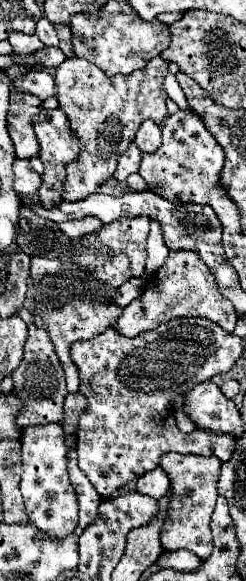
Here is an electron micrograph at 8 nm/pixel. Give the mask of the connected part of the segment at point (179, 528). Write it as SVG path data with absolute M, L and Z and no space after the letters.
M167 452L159 460L159 468L169 476L169 506L165 524L161 528L161 546L167 552L175 552L181 548L187 548L195 552L201 560L207 560L207 556L213 550L211 540L211 514L217 500L217 478L221 460L215 460L215 456L195 456L195 454L179 454L179 452Z

